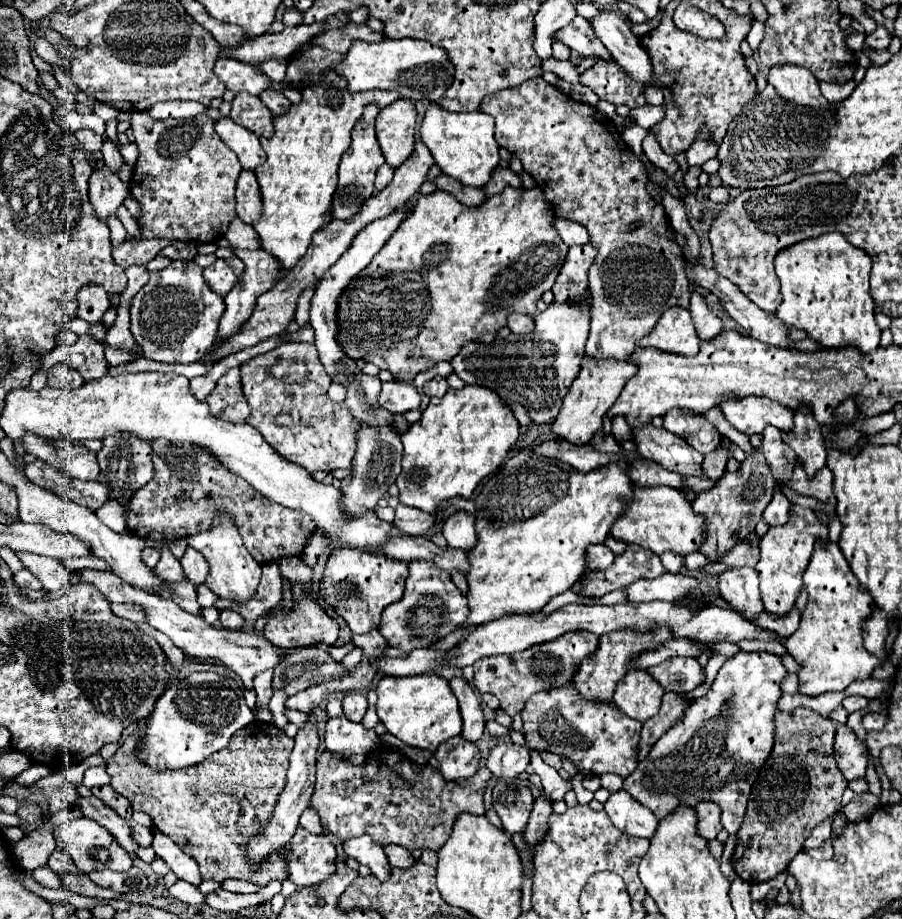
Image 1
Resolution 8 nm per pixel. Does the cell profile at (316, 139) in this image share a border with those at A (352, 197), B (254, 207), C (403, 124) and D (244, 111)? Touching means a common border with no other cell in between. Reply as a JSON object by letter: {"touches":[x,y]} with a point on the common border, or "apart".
{"A":{"touches":[345,151]},"B":{"touches":[261,196]},"C":{"touches":[391,103]},"D":{"touches":[272,130]}}

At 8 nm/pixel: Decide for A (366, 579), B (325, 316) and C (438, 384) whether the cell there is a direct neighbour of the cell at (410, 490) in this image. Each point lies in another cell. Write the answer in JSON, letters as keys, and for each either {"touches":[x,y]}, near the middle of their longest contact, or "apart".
{"A":"apart","B":{"touches":[401,459]},"C":{"touches":[442,396]}}

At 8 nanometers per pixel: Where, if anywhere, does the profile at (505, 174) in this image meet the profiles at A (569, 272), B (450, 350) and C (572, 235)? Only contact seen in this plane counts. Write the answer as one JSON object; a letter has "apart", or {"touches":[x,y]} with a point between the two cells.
{"A":"apart","B":{"touches":[503,189]},"C":"apart"}

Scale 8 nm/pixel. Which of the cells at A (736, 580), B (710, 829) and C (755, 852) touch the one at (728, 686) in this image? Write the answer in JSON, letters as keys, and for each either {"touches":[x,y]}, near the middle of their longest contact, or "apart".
{"A":"apart","B":{"touches":[717,804]},"C":{"touches":[759,771]}}

